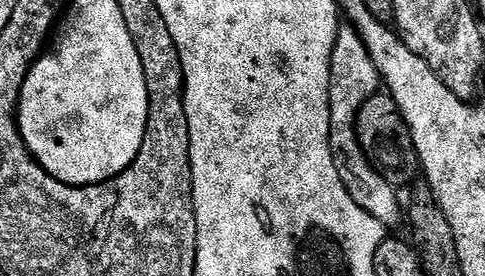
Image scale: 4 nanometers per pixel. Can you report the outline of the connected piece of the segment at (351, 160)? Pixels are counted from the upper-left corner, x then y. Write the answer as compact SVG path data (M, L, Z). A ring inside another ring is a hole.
M351 25L341 26L330 65L330 153L334 157L334 169L338 169L338 177L342 177L342 185L346 185L350 197L366 209L368 217L378 217L379 226L391 229L402 223L402 199L400 203L397 188L392 187L374 165L370 165L356 136L356 114L381 87L378 69L359 33Z

